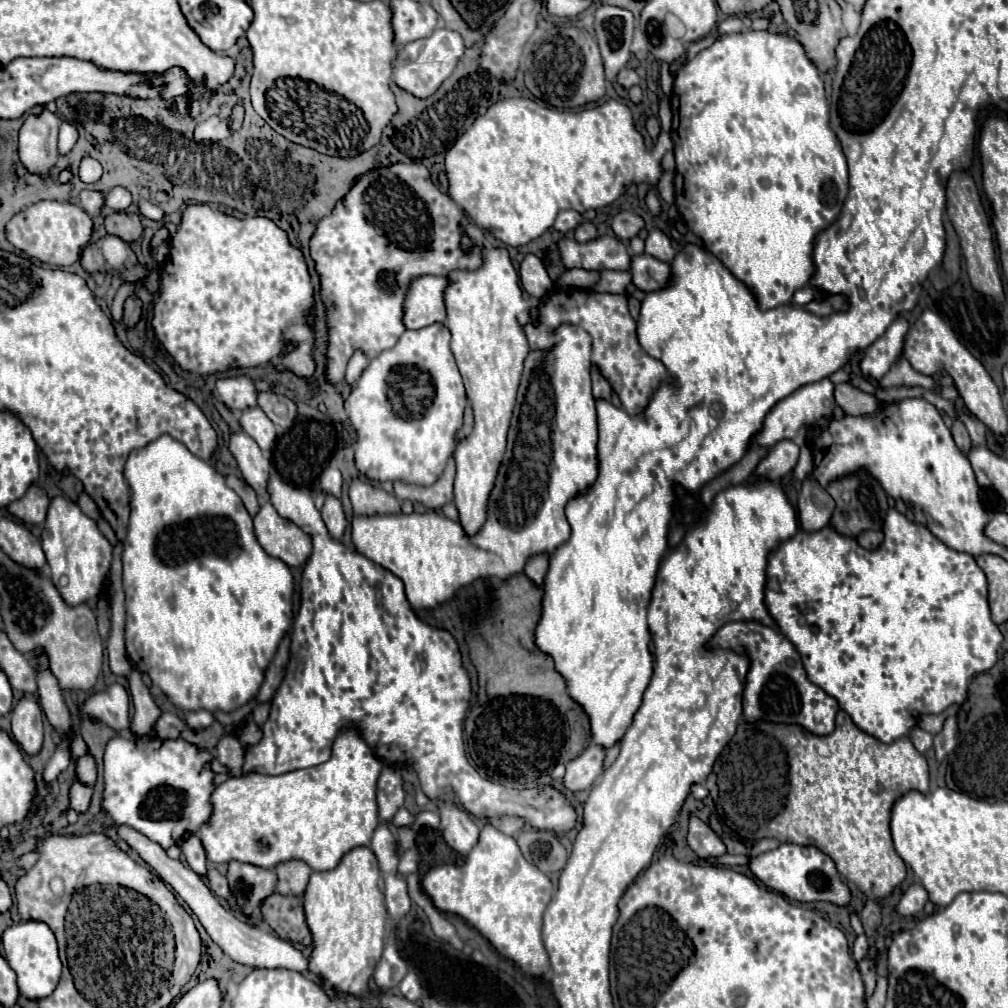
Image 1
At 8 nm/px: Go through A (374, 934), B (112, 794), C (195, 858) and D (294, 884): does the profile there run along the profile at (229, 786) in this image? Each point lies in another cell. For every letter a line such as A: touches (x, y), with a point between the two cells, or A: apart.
A: touches (340, 860)
B: touches (212, 807)
C: touches (203, 848)
D: touches (296, 859)

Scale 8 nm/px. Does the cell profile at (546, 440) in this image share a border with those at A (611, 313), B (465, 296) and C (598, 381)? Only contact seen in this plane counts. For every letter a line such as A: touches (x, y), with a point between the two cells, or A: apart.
A: touches (575, 326)
B: touches (503, 455)
C: touches (590, 383)

